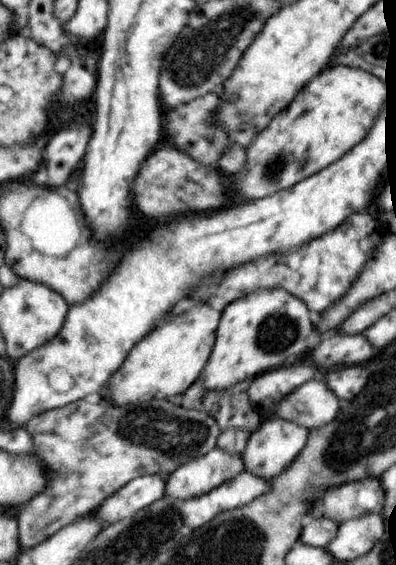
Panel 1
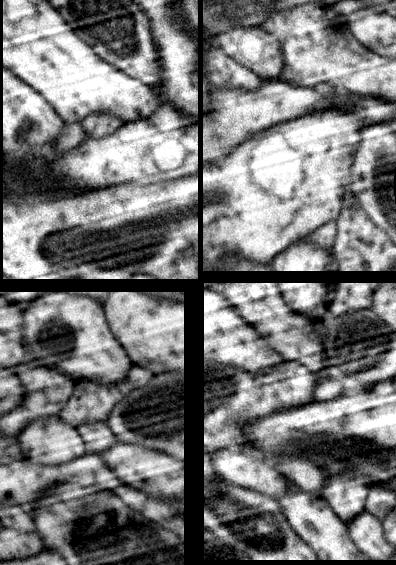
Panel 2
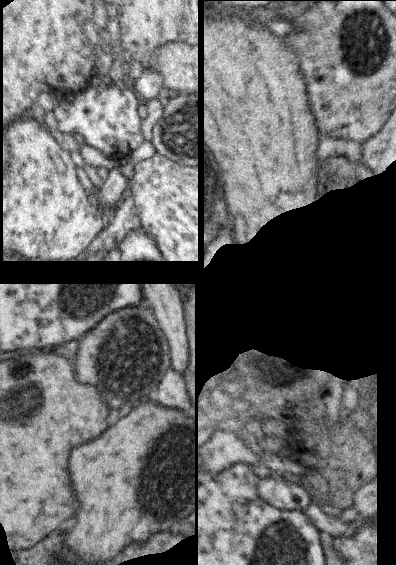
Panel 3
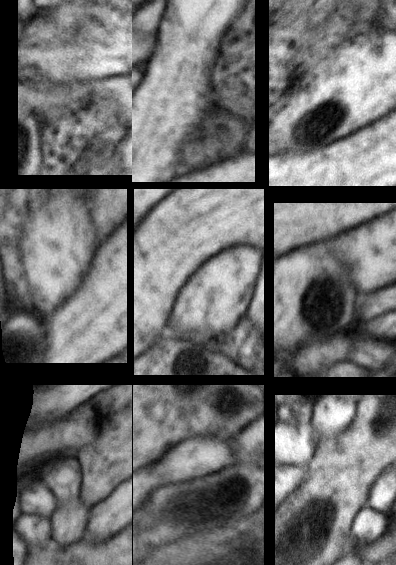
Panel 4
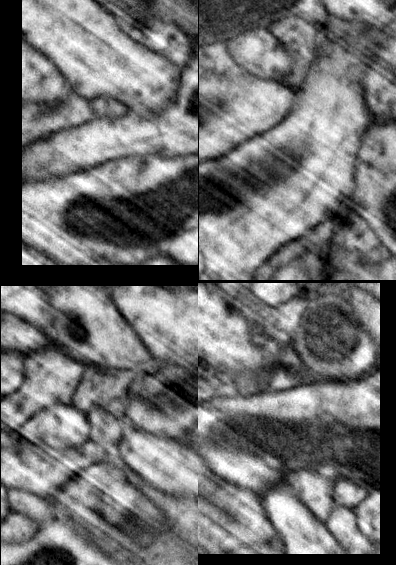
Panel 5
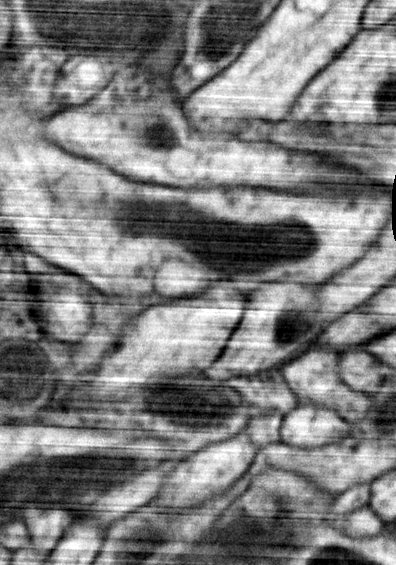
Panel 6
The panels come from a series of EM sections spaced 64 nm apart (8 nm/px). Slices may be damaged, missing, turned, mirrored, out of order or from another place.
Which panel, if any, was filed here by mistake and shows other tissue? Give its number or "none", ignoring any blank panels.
3

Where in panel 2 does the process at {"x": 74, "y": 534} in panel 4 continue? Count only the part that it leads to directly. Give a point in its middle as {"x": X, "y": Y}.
{"x": 365, "y": 534}

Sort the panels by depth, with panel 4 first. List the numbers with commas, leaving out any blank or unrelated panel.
4, 1, 2, 6, 5

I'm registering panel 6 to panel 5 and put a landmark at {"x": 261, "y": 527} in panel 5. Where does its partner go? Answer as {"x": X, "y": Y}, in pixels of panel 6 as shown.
{"x": 104, "y": 563}

